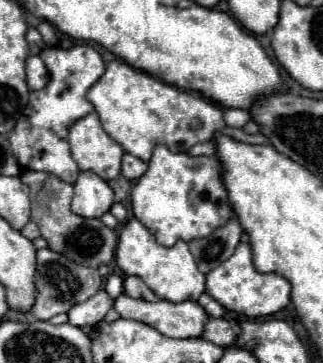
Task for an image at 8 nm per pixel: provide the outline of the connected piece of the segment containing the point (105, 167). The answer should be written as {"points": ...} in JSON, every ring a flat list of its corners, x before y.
{"points":[[89,113,87,117,79,119,71,129,69,129,69,145,71,145,71,155,77,161,81,171,93,171,97,173,103,181,111,181,121,173,121,157,123,157,123,149,119,143,115,143,101,127,101,121,97,117,97,113]]}

